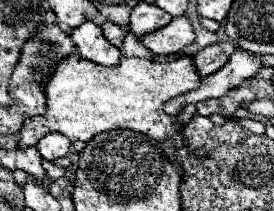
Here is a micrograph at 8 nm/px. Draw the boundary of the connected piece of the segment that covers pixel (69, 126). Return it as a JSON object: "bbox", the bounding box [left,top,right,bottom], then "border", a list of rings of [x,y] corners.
{"bbox":[19,54,201,148],"border":[[[77,54],[69,56],[55,68],[49,84],[45,86],[47,112],[25,120],[19,132],[19,148],[35,146],[45,134],[51,132],[65,134],[71,142],[89,142],[99,132],[117,128],[135,130],[169,148],[179,148],[179,144],[183,144],[179,134],[181,126],[175,124],[175,116],[167,116],[163,112],[163,104],[179,94],[199,88],[199,82],[201,78],[189,56],[169,62],[123,56],[121,62],[111,68],[89,62]]]}

